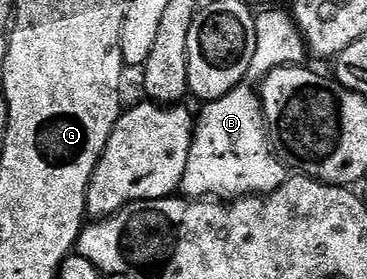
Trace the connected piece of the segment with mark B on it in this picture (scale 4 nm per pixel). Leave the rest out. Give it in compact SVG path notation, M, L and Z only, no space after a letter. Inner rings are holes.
M249 85L239 86L200 109L201 115L199 111L195 119L187 169L181 178L179 191L182 196L232 201L264 197L285 184L286 164L271 146L265 116L261 113L261 101L254 88L252 91Z

